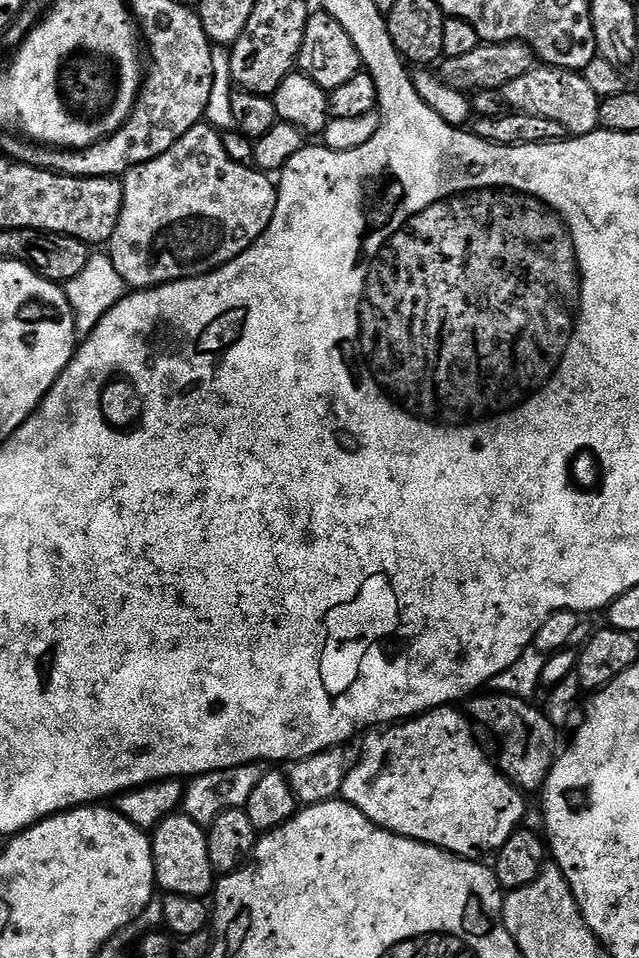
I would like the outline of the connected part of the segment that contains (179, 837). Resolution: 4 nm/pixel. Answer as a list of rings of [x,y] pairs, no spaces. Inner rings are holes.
[[[177,810],[166,817],[156,828],[151,829],[152,857],[156,887],[164,894],[186,894],[207,897],[214,888],[214,873],[210,866],[208,833],[205,825],[194,822],[183,811]]]

